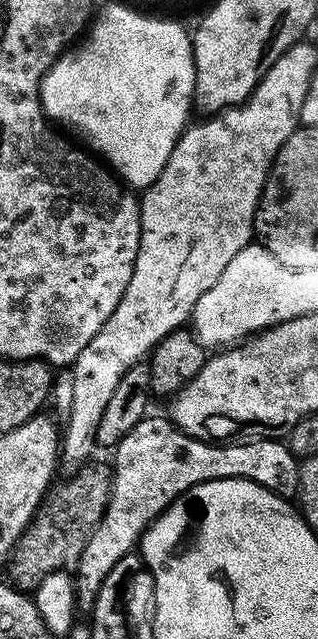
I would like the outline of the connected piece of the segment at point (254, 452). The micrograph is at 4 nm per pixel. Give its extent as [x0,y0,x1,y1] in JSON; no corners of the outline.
[74,415,300,613]

